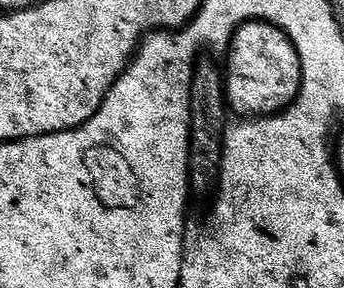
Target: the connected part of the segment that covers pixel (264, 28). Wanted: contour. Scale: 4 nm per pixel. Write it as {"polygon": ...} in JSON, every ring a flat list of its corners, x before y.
{"polygon":[[244,22,227,51,227,102,237,116,264,116,292,104,301,87,299,54,291,40,270,22]]}

